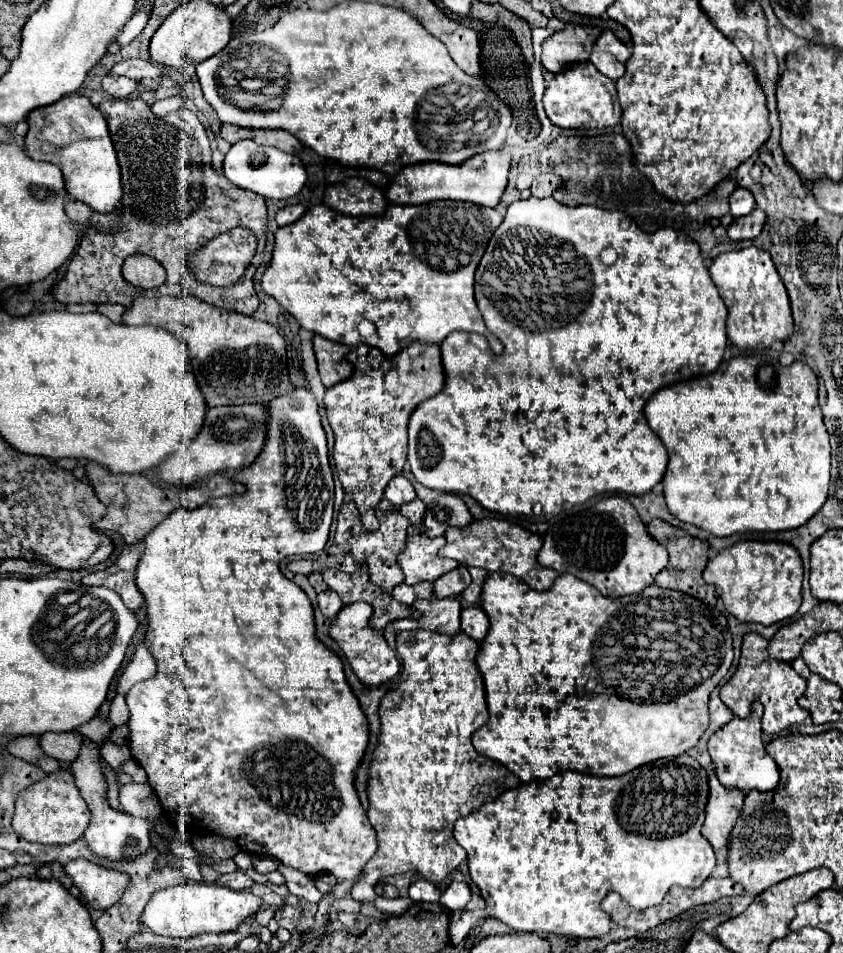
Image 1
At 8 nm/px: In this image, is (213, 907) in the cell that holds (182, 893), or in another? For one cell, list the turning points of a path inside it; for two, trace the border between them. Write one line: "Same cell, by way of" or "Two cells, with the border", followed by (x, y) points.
Same cell, by way of (198, 903)

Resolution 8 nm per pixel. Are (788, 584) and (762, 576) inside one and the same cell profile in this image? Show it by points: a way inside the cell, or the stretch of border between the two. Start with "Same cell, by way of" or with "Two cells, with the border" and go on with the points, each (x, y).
Same cell, by way of (775, 583)

